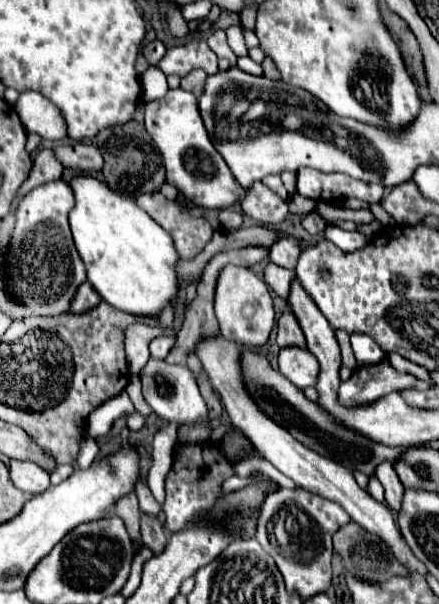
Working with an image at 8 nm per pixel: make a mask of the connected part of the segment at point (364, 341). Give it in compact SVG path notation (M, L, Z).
M353 333L351 335L351 345L353 345L353 351L355 351L355 357L357 357L359 365L379 363L379 359L383 359L383 355L385 355L381 351L381 347L369 335Z

